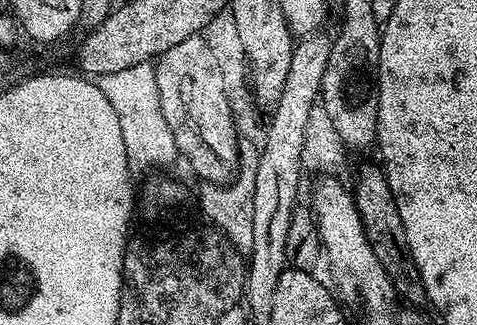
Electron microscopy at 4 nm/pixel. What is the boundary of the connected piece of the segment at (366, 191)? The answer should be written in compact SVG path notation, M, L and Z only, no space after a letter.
M377 162L374 163L364 164L358 171L358 180L352 183L354 204L360 213L364 233L372 245L372 253L376 253L376 261L384 265L384 273L388 273L395 292L401 298L403 295L412 306L425 308L428 300L424 281L416 269L414 258L410 256L408 237L404 233L404 221L400 221L398 202L392 197L390 180L386 178L385 170Z

